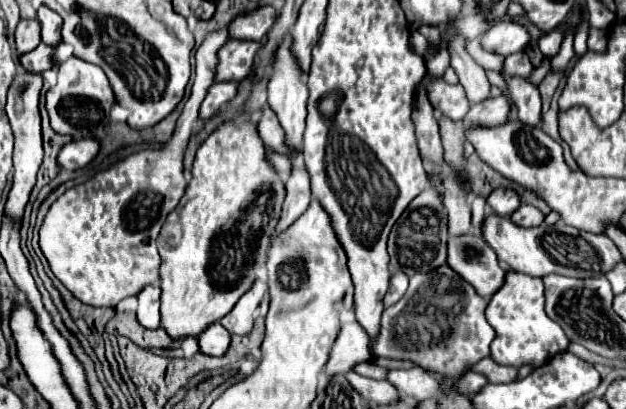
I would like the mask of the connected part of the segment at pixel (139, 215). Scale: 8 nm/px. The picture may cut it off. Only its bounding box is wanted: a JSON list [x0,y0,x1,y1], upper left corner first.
[39,29,227,307]

